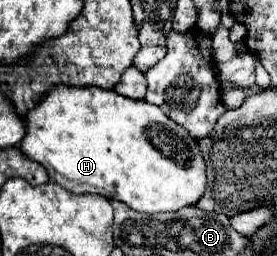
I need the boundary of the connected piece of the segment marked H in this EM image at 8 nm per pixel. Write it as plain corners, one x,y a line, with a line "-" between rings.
68,86
52,88
44,100
40,100
40,106
28,112
26,136
20,146
22,152
40,162
48,170
50,180
62,188
76,194
94,192
110,200
116,198
144,214
176,212
184,206
192,206
206,190
206,164
188,130
164,116
158,106
152,106
146,100
124,98
114,90

